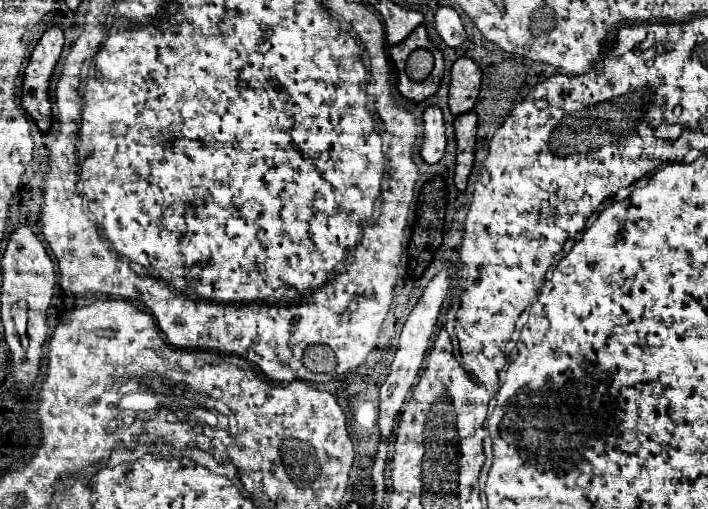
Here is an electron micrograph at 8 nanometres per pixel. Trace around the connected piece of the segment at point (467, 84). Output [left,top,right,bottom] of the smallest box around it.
[450,58,482,116]

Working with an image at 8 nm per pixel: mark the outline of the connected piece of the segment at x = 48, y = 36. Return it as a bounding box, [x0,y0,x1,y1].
[20,22,64,132]

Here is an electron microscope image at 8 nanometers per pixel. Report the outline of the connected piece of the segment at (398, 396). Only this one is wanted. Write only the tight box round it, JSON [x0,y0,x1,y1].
[378,268,450,442]

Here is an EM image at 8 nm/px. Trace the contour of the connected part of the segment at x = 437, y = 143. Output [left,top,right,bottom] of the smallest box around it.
[422,106,446,164]

